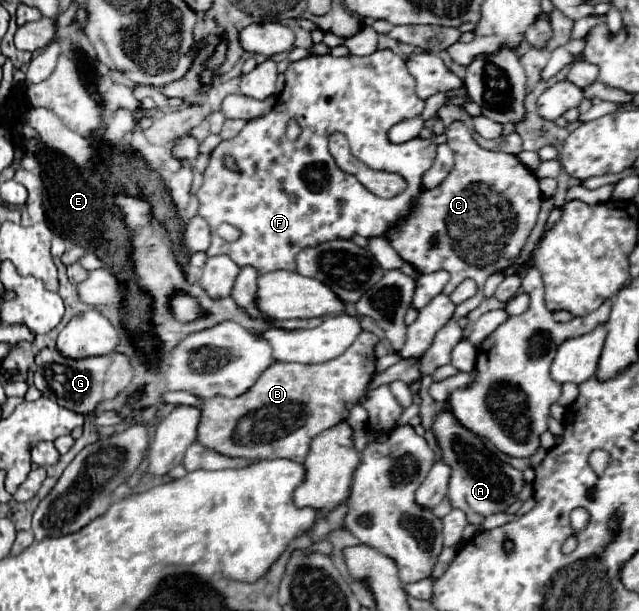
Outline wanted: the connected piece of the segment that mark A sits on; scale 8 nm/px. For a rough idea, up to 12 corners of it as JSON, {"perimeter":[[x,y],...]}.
{"perimeter":[[451,413],[431,431],[451,467],[447,499],[469,523],[505,511],[523,473],[493,461]]}

